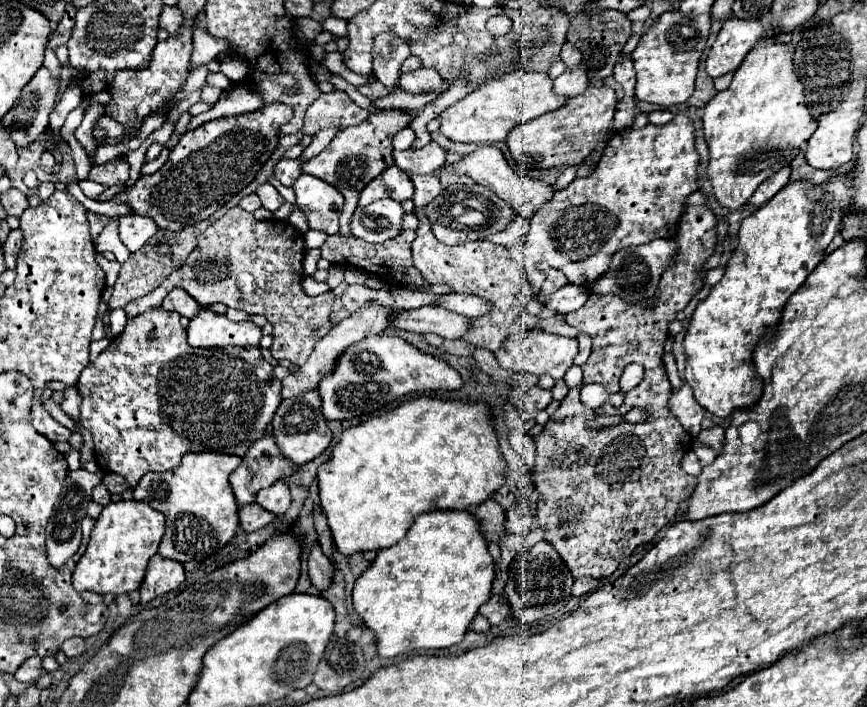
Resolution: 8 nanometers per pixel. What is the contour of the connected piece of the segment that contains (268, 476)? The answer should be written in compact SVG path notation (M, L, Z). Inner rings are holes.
M267 433L251 445L249 453L243 457L243 463L229 475L237 505L243 507L255 503L259 489L265 489L279 479L287 479L295 467L295 463L285 461L273 441L273 435Z

